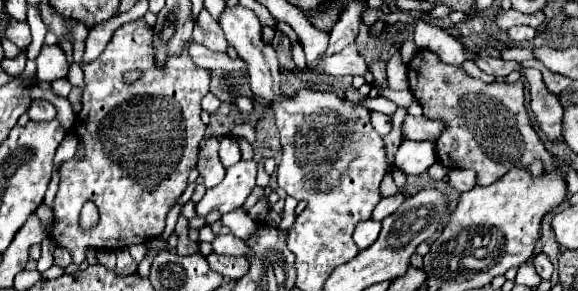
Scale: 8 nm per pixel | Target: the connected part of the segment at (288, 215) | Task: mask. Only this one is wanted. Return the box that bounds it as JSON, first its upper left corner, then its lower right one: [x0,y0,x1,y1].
[278,196,298,230]

